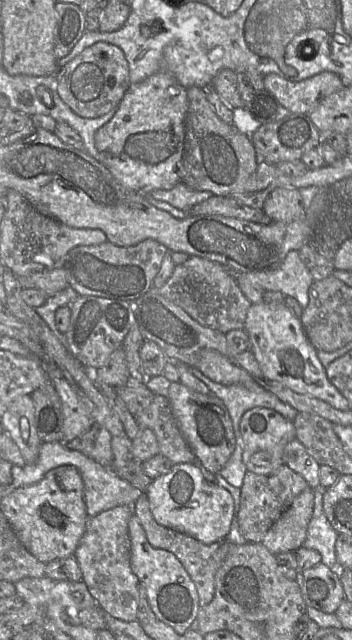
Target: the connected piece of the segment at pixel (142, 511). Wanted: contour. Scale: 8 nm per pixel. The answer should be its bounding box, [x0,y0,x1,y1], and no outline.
[133,493,235,607]

